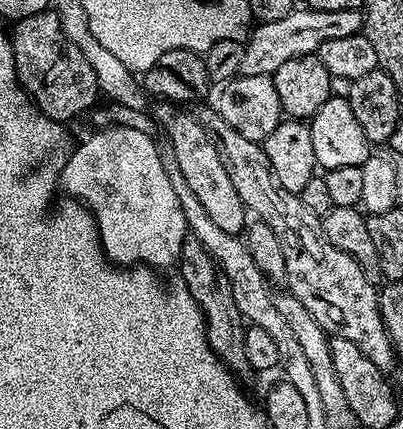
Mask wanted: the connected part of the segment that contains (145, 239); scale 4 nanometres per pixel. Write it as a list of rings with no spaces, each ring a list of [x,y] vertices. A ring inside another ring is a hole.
[[[109,127],[106,131],[99,131],[91,136],[82,147],[77,147],[73,151],[73,156],[65,163],[61,175],[59,171],[59,183],[65,186],[66,196],[72,197],[74,200],[80,201],[84,206],[88,207],[93,213],[93,218],[97,221],[97,230],[101,237],[102,246],[105,248],[105,254],[114,264],[117,265],[144,265],[154,269],[162,269],[161,267],[169,267],[178,262],[181,257],[181,246],[185,244],[187,238],[187,228],[185,218],[183,217],[183,209],[179,205],[179,197],[175,193],[175,185],[171,185],[171,177],[169,176],[170,168],[165,167],[165,163],[161,160],[161,151],[157,148],[157,143],[145,131],[140,131],[137,127]]]

